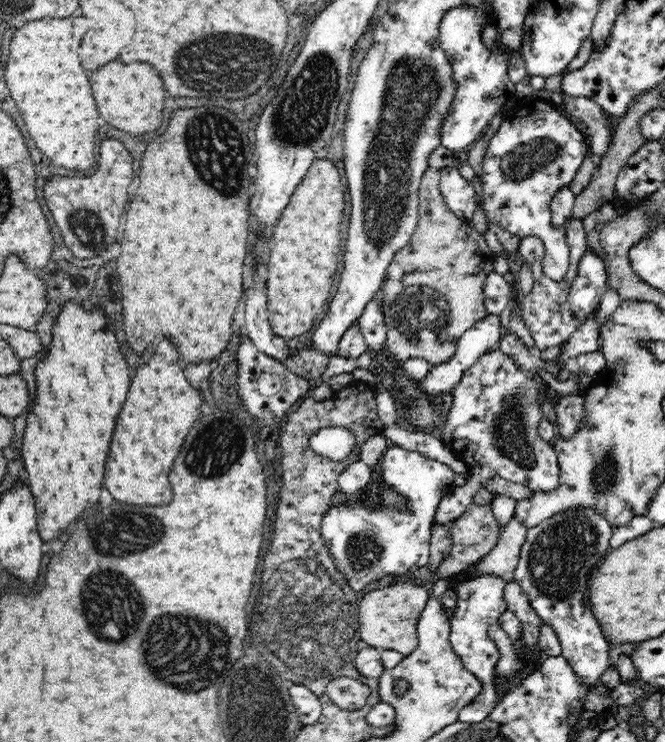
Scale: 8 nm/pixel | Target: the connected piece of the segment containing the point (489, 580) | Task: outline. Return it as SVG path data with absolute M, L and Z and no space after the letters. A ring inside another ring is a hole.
M464 570L452 576L449 579L449 584L448 589L454 590L457 598L456 608L449 611L450 648L459 656L466 669L474 673L482 681L480 695L458 712L458 721L478 724L486 720L500 700L494 674L500 653L495 642L488 636L487 632L492 625L498 625L498 618L507 610L507 604L503 597L506 582L503 578L488 576L487 574L469 576L467 570Z

